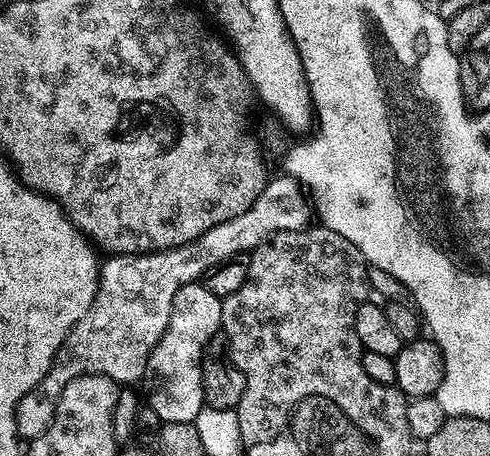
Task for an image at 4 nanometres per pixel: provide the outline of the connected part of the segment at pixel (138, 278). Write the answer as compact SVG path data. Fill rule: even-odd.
M289 175L271 176L264 191L236 219L204 231L192 243L184 243L175 249L162 249L158 253L123 253L110 255L101 262L98 271L98 290L92 305L66 336L60 351L54 356L48 375L16 407L16 427L19 438L39 437L52 423L54 405L62 389L72 379L85 373L104 375L119 383L141 382L146 375L148 355L160 343L160 335L168 327L172 315L172 299L180 287L195 284L205 278L206 272L224 259L232 259L238 253L249 254L273 233L305 229L311 224L312 201L302 182Z

